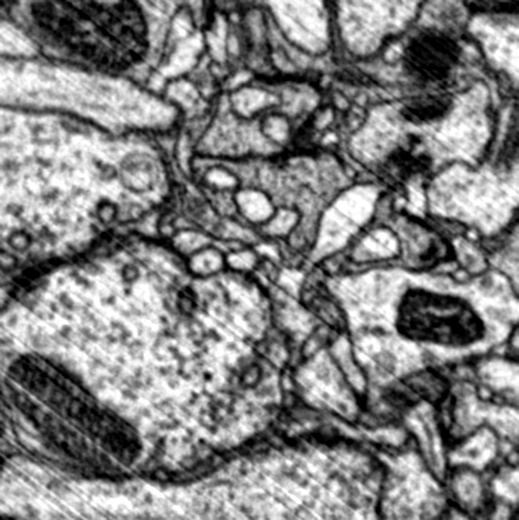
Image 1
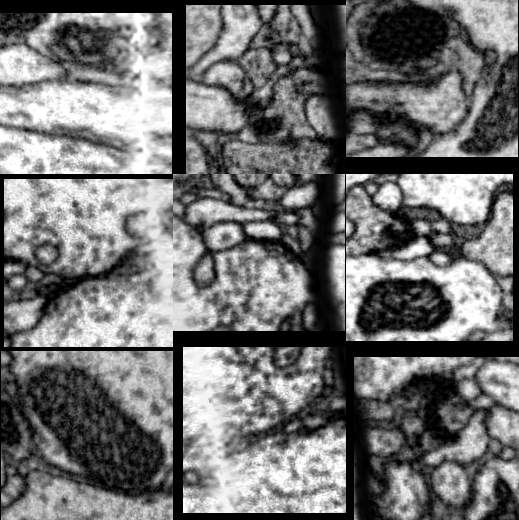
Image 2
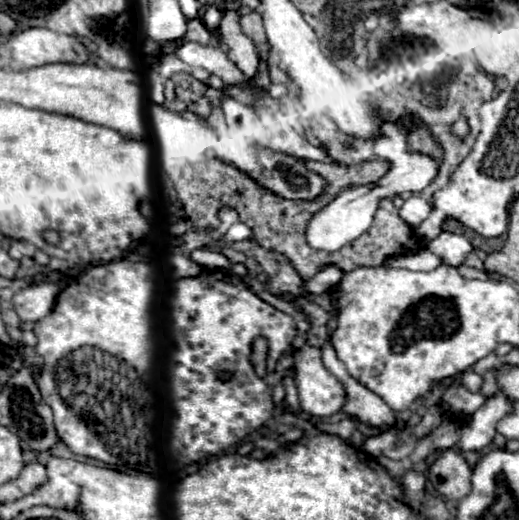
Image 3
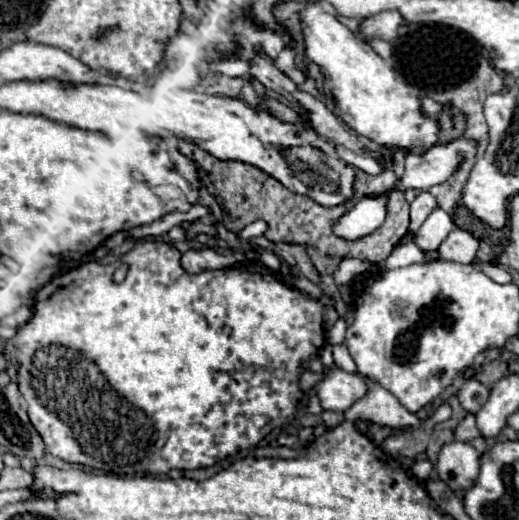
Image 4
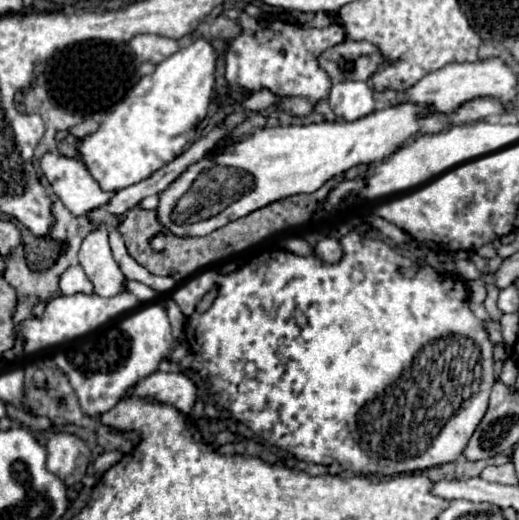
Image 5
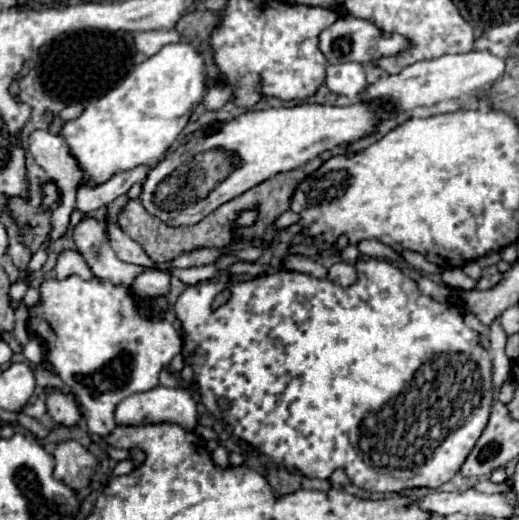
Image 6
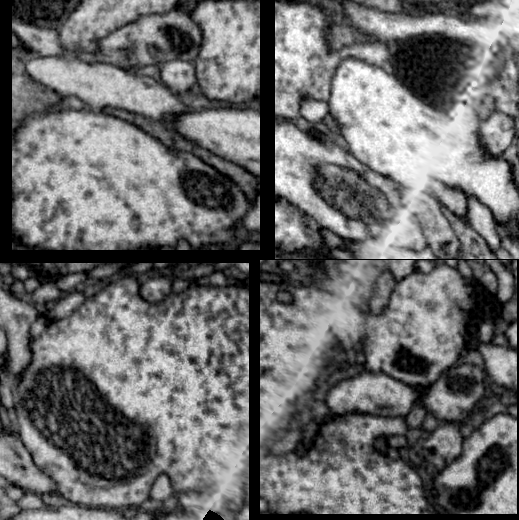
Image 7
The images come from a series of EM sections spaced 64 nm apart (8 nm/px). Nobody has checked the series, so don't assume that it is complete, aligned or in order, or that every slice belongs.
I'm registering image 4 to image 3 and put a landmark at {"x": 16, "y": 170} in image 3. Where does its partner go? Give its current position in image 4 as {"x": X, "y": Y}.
{"x": 3, "y": 174}

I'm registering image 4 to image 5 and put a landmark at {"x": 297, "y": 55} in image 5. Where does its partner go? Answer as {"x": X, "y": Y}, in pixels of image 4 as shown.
{"x": 230, "y": 30}

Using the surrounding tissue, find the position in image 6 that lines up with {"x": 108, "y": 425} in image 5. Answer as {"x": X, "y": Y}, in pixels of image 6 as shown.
{"x": 113, "y": 438}

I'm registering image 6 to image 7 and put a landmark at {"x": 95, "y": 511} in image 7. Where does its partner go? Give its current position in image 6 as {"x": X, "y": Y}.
{"x": 407, "y": 499}

